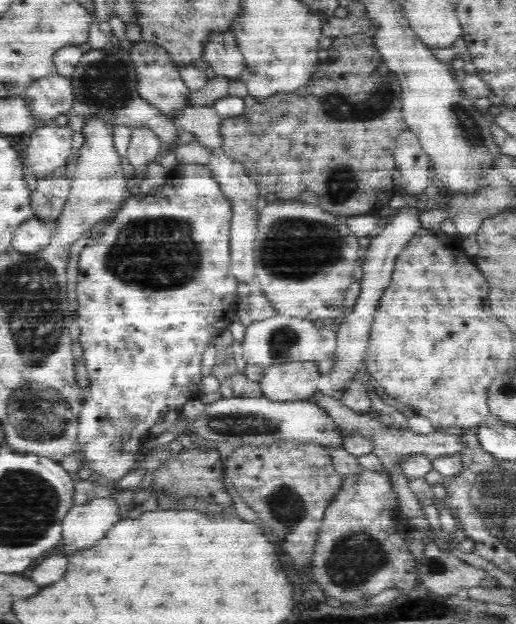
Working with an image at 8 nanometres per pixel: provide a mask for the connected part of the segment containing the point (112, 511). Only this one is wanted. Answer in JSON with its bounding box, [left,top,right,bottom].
[62,498,122,556]

